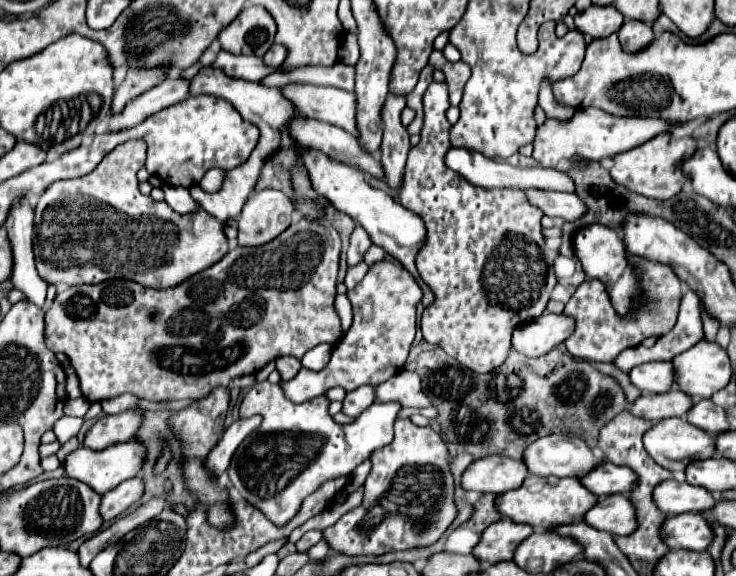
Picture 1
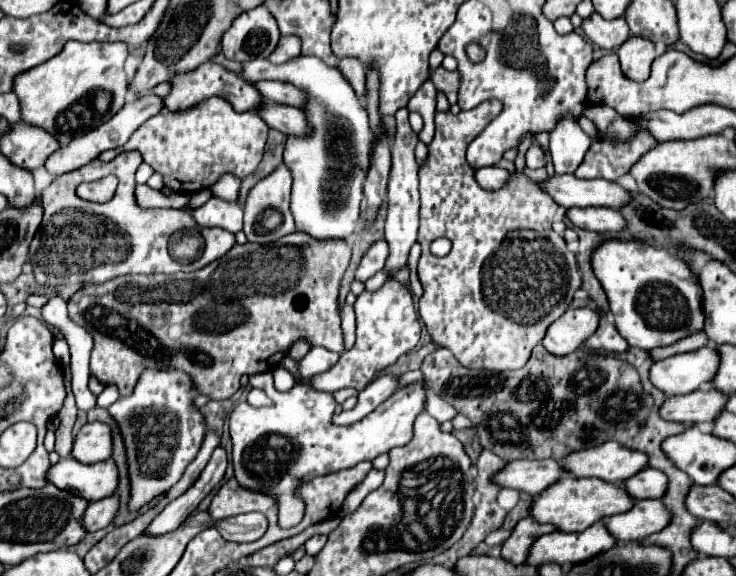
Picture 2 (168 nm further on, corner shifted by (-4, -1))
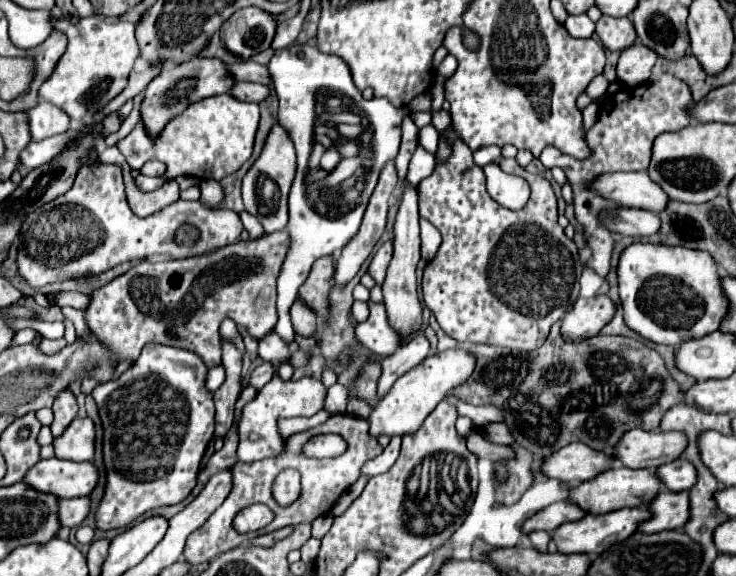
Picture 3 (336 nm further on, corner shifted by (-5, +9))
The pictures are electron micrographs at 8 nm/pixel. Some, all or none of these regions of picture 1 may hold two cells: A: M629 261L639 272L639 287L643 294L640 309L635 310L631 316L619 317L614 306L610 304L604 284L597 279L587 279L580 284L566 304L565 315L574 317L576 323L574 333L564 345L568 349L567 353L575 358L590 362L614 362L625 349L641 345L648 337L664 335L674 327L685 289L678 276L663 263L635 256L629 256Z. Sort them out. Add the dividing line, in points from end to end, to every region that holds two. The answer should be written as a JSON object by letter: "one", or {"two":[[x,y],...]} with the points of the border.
{"A":"one"}

